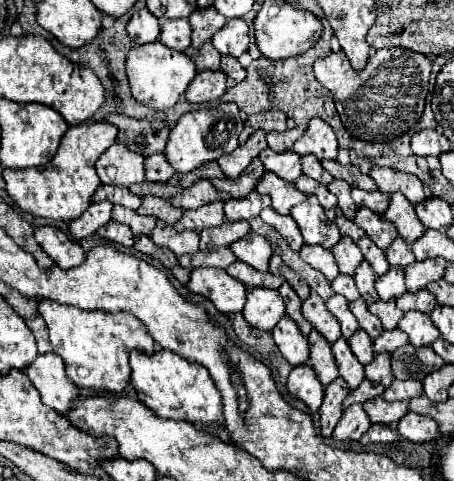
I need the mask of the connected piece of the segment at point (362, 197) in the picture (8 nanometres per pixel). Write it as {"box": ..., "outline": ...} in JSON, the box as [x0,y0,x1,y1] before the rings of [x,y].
{"box":[351,188,389,214],"outline":[[[353,188],[351,196],[359,208],[369,208],[375,214],[385,214],[385,210],[389,206],[389,198],[383,192],[365,192],[361,188]]]}

